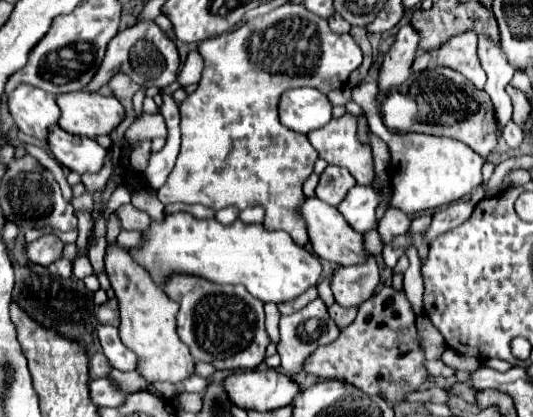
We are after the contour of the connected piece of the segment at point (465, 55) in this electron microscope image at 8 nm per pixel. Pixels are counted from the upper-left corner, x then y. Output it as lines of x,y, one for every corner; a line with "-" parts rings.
473,31
461,33
443,43
441,49
435,51
435,63
459,71
467,79
471,79
477,87
483,85
485,81
485,71
481,71
477,59
477,35

